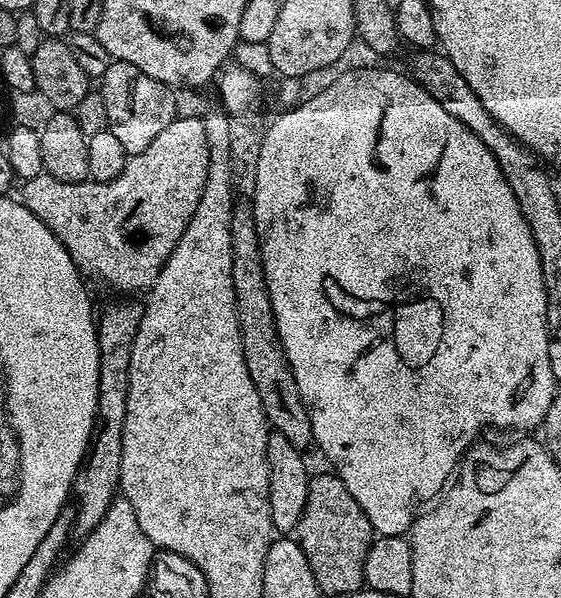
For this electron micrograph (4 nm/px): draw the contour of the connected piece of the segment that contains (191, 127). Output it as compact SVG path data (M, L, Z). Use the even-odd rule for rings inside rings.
M184 115L173 119L171 125L167 125L167 129L143 149L143 153L128 156L123 173L111 181L68 183L42 173L20 184L20 202L31 209L51 233L55 233L82 276L98 279L117 291L141 293L148 292L159 277L167 257L171 257L179 237L183 237L183 229L187 229L207 181L208 147L204 118Z

